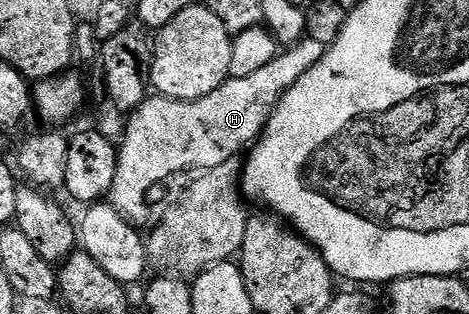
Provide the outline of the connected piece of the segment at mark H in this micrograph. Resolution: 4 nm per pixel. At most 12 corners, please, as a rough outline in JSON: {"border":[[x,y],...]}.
{"border":[[308,36],[195,101],[129,114],[108,203],[135,227],[161,181],[238,157],[326,54]]}

